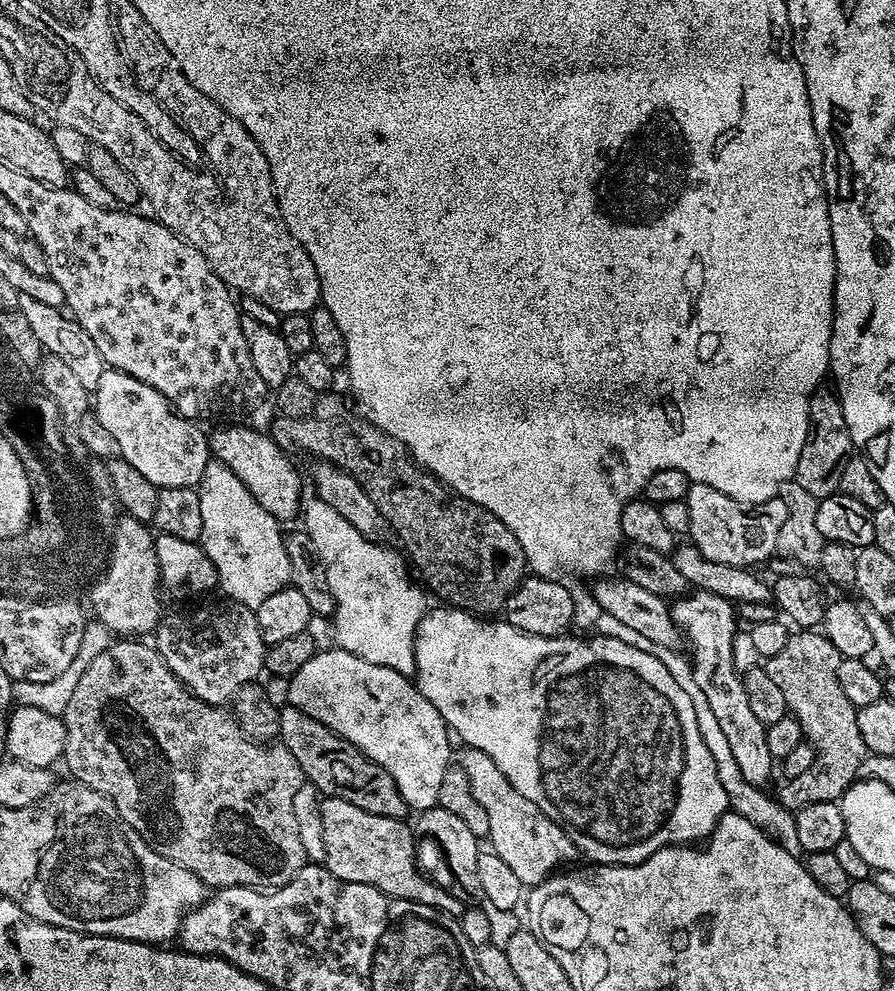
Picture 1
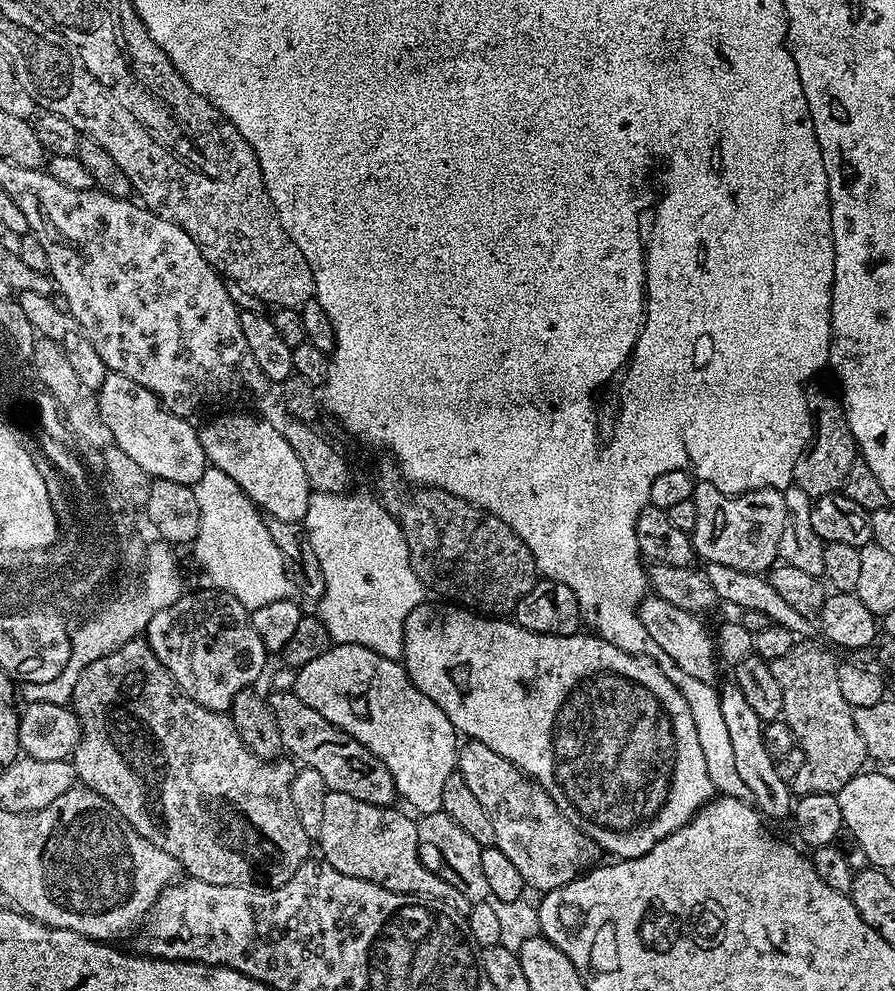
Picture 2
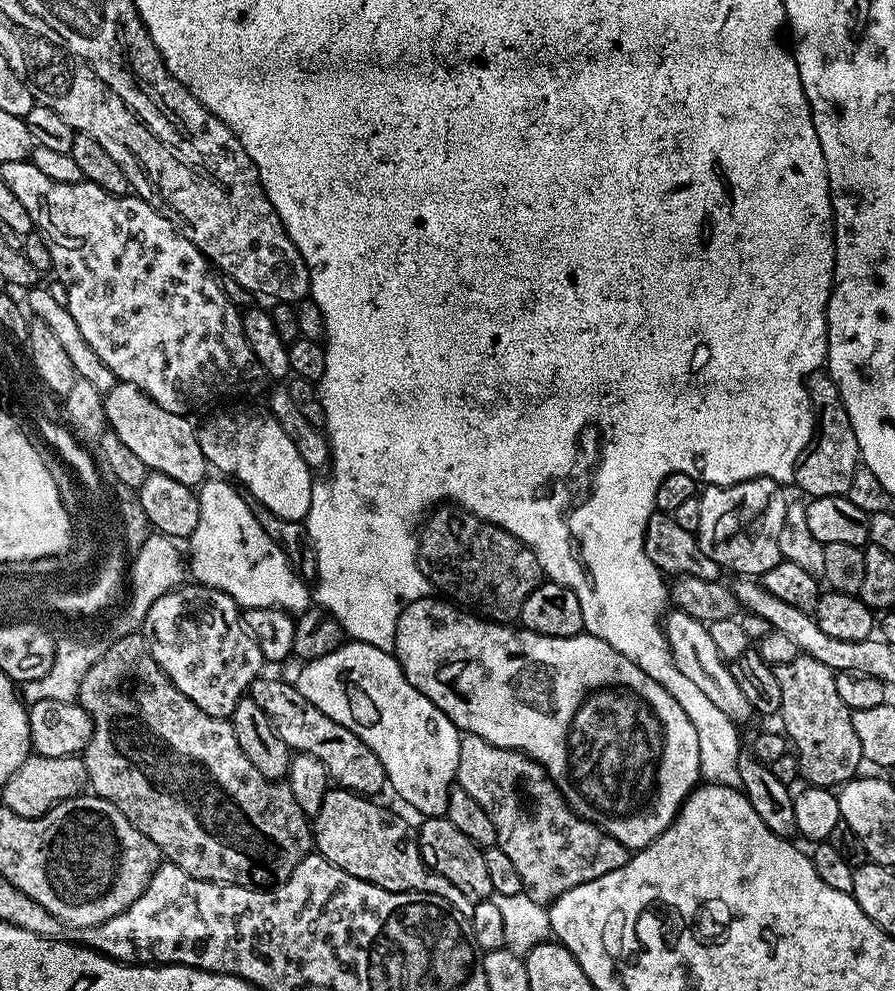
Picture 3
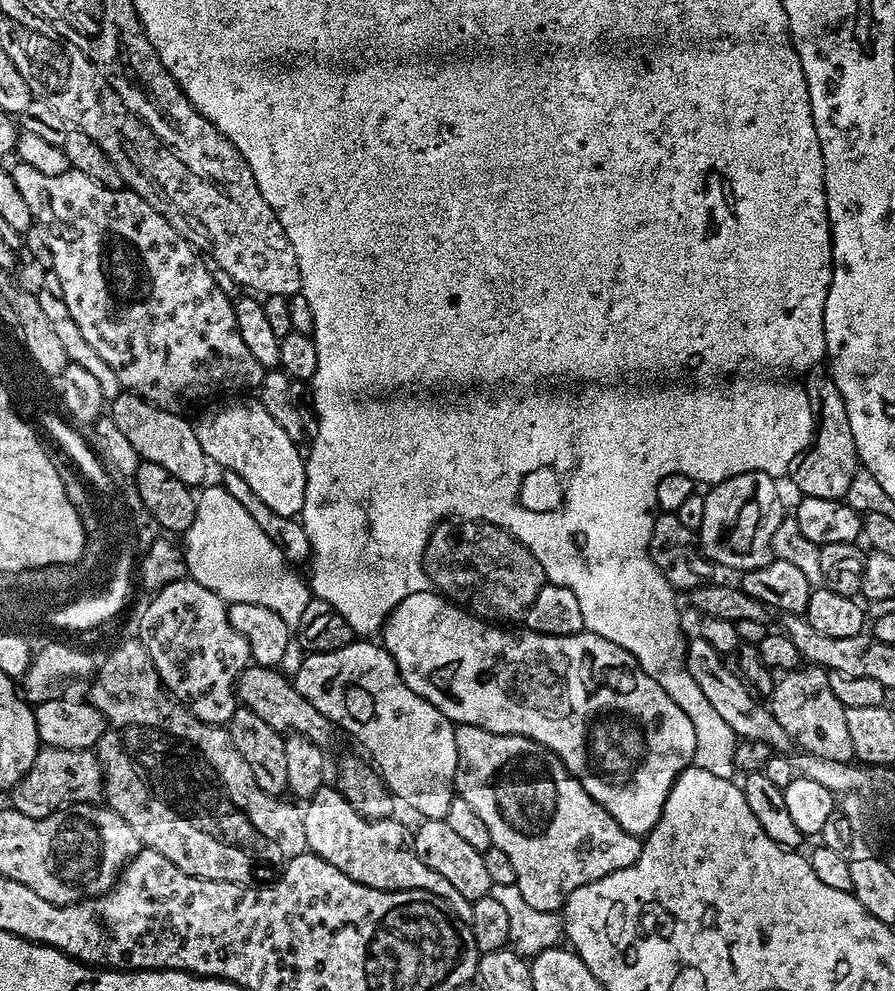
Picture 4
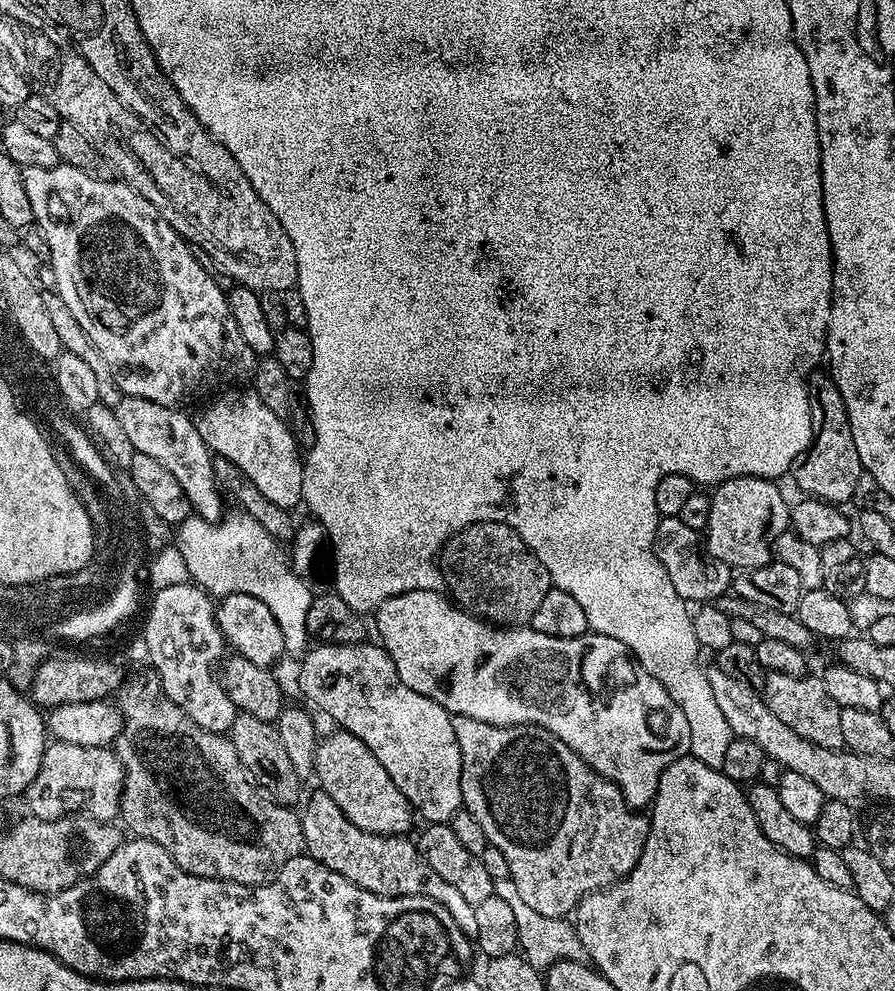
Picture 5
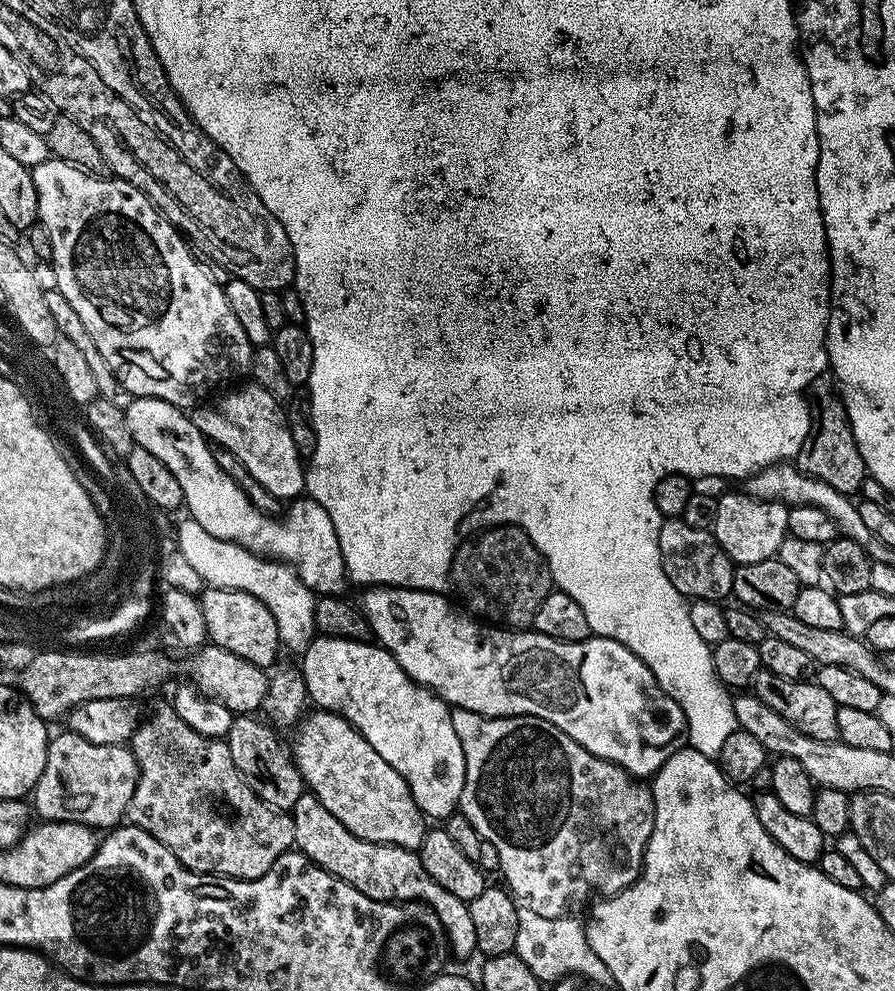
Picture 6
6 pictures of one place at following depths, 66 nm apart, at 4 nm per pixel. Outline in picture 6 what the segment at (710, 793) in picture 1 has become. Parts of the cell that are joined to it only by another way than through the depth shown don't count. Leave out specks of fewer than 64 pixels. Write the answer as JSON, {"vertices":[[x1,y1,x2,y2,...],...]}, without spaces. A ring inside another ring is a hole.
{"vertices":[[379,586,369,587,365,592,368,593,364,596,362,611,365,618,368,619,368,625,372,628,373,637,396,659,398,666,402,666,402,670,413,682,420,684,423,688,432,689,445,704,452,708,474,710,483,716,537,716,558,726,566,734,570,734,570,738,574,738,578,746,590,750,590,754,603,760,611,760,617,768,624,769,633,778,655,776,662,762,670,758,670,754,685,747,688,739,688,719,685,718,684,711,680,709,678,702,674,702,674,698,664,693,664,688,657,682,655,674,629,648,622,646,622,642,614,642,605,636,592,636,582,642,571,644,555,640,535,630,505,630,503,627,481,622,469,615,467,611,459,612,458,609,452,608,451,602,447,600,449,598,447,595,438,592,423,592,417,588,381,588]]}

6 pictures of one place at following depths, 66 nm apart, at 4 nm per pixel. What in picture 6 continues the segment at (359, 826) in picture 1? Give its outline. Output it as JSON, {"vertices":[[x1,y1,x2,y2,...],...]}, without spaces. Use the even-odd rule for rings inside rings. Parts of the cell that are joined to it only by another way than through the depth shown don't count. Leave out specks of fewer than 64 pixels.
{"vertices":[[305,790,298,798,298,802,290,810,290,815,294,822,295,847,303,856,313,860,322,870,334,874,342,882,354,886,354,890,358,890,375,900,415,902,428,905,434,910,434,914,438,914,438,918,444,927,444,932,448,935,451,951,455,955,457,952,460,956,468,956,471,952,475,953,477,951,474,918,470,918,468,904,463,900,454,898,454,894,450,894,450,890,444,889,443,886,438,886,438,882,434,882,434,878,430,878,430,874,426,874,426,866,422,866,419,855,413,849,399,848,393,844,370,842,350,834,350,830,346,830,346,826,342,826,342,822,338,822,338,818,334,818,334,814,330,814,330,810,326,810,326,806,322,806,319,798,308,790]]}

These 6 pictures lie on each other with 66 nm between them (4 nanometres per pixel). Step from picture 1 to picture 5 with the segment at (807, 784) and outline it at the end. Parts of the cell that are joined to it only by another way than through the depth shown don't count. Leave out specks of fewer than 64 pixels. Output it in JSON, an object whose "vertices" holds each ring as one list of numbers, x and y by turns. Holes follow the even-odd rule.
{"vertices":[[767,673,764,678,762,695,766,706,794,730,794,734,802,734,810,742,827,748,844,748,842,738,842,720,840,707,826,694,826,686,819,675,809,674,802,678,789,678,787,674]]}

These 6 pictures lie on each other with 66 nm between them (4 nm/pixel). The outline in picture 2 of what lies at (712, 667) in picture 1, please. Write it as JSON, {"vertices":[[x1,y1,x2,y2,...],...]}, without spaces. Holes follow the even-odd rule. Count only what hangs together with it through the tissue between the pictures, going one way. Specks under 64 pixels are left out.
{"vertices":[[728,682,725,688,721,687,719,694,722,719,726,721,726,731,730,733,730,743,734,749,734,767,750,790,751,803,761,817,769,821,787,821,792,815,794,793,789,781,778,778,776,762,770,754,766,754,766,746,762,742,764,724,758,718,758,714,754,714,754,709,746,703,746,698,742,698,742,690,738,690,735,682]]}

